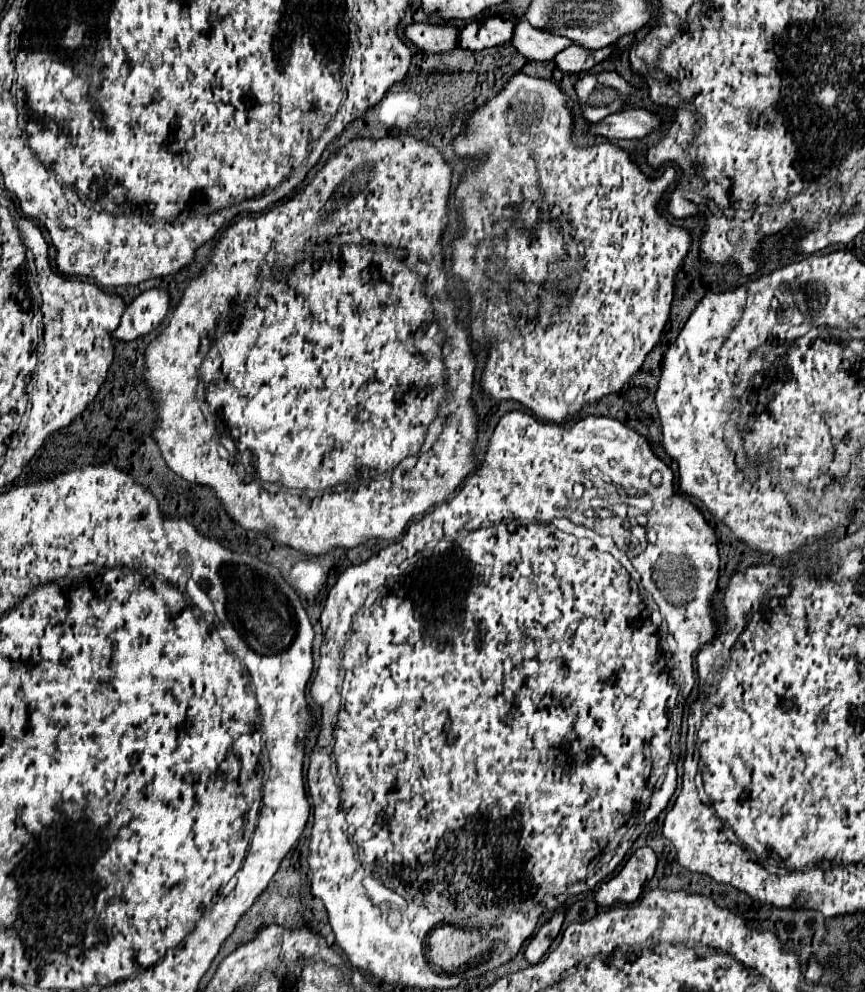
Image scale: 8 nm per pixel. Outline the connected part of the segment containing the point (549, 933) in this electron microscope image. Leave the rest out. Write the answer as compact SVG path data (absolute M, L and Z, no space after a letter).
M563 911L555 913L547 923L543 923L537 933L531 937L529 945L527 945L527 951L525 951L525 957L529 963L539 963L541 957L549 951L553 939L559 935L561 931L561 923L563 923Z

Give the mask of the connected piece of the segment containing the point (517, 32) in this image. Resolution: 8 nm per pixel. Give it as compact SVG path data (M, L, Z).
M525 19L513 29L511 45L529 61L551 61L559 51L571 45L567 37L559 37L547 31L533 29Z

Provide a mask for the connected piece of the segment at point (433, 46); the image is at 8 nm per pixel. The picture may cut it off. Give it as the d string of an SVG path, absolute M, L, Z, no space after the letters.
M411 23L405 27L405 37L427 53L443 53L457 47L457 27L433 25L433 23Z

